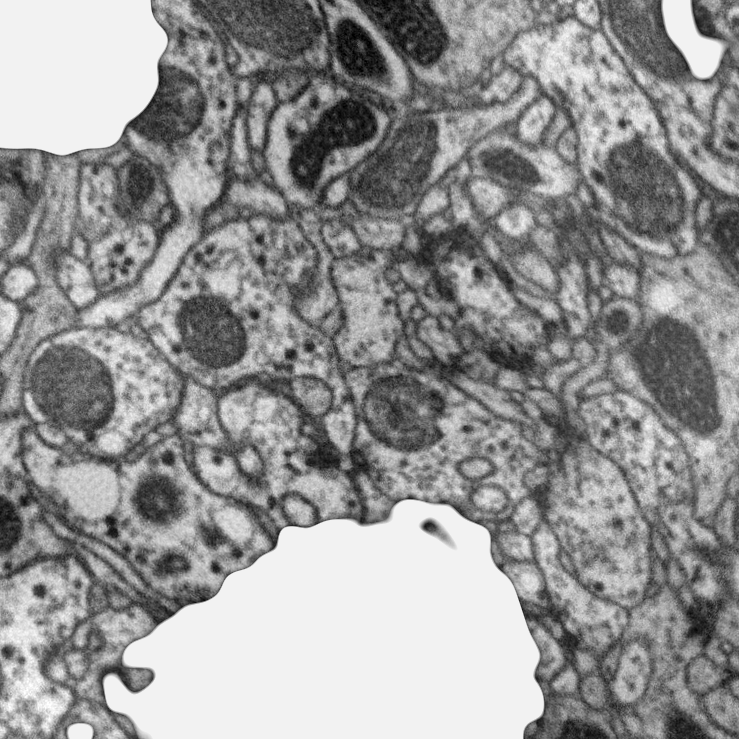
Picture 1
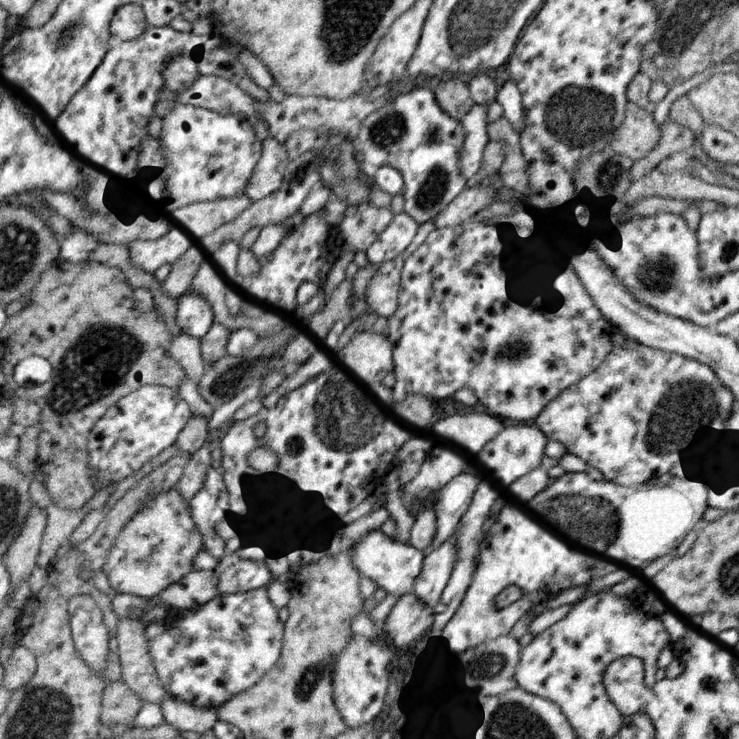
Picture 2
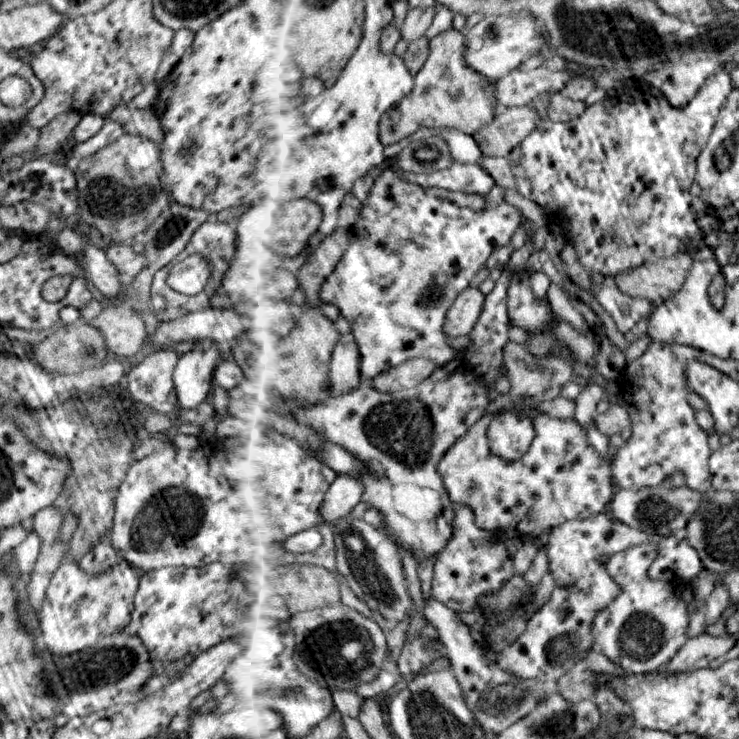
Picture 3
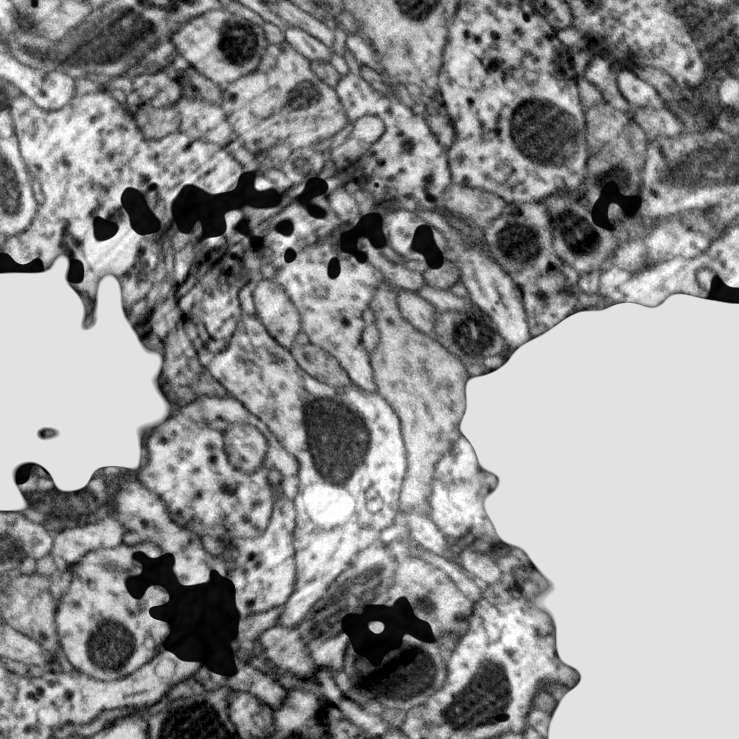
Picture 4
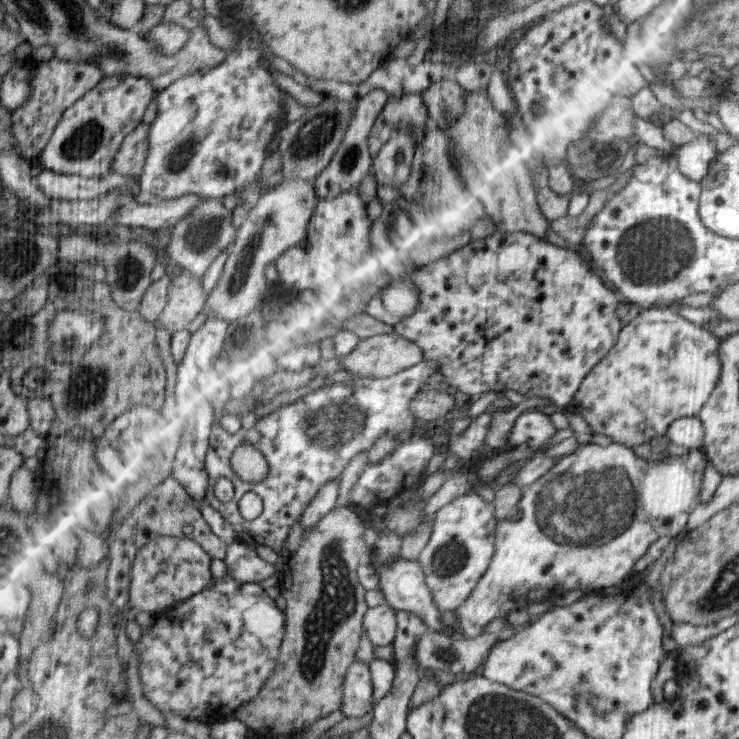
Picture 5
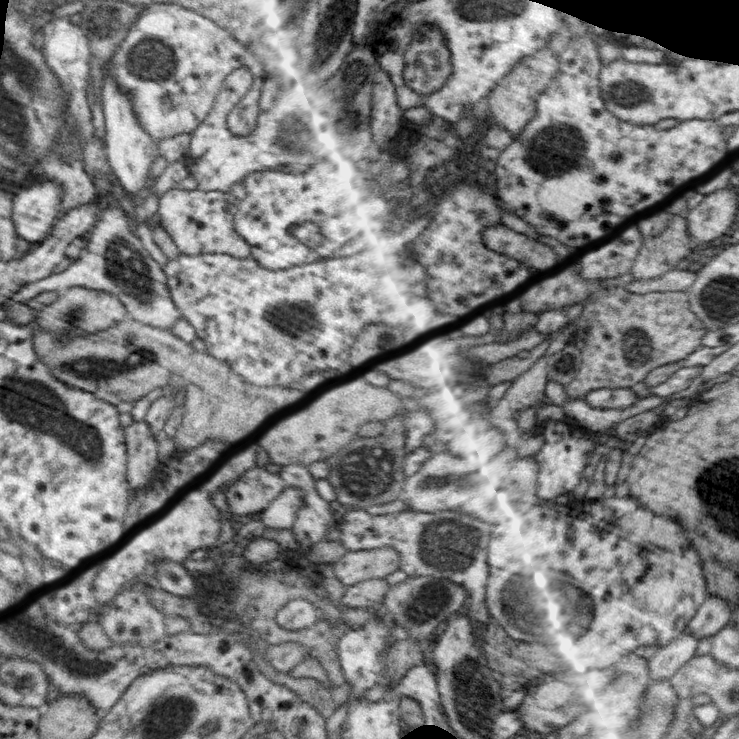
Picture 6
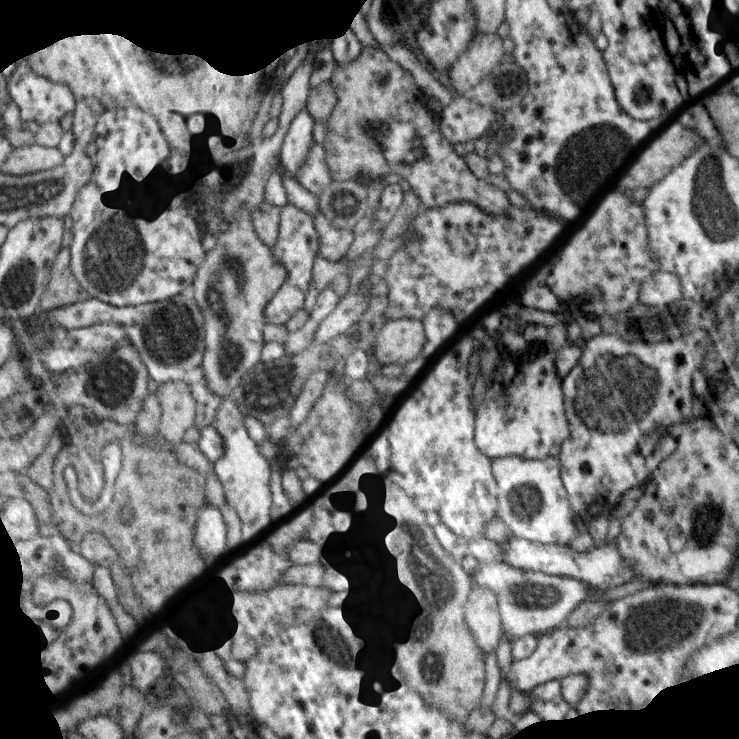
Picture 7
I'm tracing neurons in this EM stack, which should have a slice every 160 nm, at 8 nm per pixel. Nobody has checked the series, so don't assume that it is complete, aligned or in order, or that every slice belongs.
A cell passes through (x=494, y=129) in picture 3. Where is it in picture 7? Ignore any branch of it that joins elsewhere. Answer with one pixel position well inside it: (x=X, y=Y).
(x=487, y=51)

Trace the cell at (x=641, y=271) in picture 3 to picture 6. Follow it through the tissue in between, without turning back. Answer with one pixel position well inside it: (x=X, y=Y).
(x=512, y=102)

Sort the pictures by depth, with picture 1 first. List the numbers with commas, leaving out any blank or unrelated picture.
1, 2, 5, 7, 6, 4, 3

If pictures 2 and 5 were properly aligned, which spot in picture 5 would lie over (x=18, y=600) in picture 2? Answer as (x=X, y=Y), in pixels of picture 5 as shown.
(x=22, y=626)

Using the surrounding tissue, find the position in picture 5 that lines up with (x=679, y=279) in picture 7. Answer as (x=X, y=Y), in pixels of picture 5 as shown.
(x=699, y=422)

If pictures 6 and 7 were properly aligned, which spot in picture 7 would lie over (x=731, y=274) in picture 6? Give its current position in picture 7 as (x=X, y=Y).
(x=412, y=13)

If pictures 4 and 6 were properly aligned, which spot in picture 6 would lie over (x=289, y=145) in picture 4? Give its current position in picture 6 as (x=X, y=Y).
(x=598, y=348)

